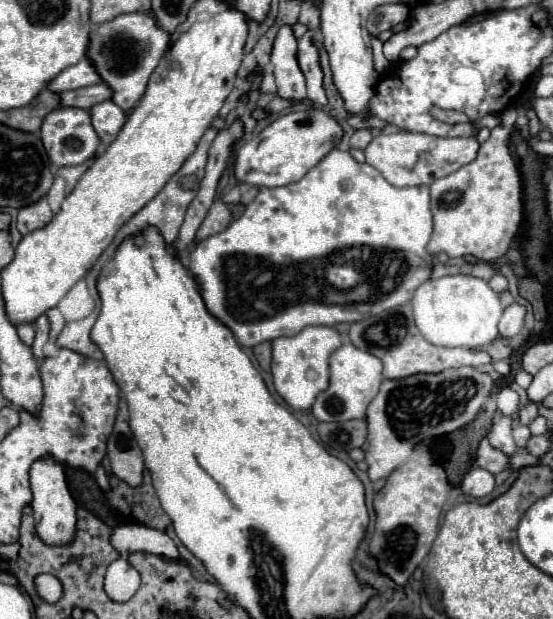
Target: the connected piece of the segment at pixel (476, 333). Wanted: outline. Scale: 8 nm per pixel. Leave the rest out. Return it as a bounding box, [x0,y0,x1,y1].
[411,276,503,348]

